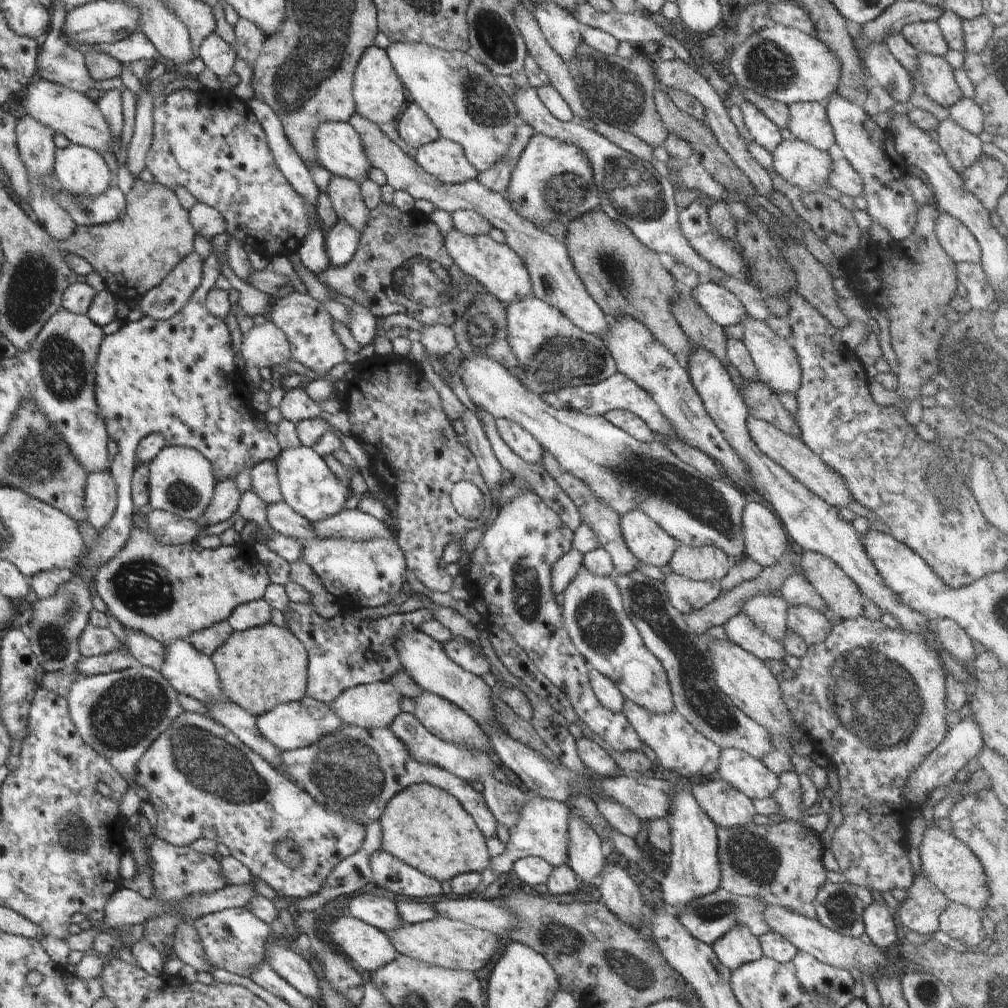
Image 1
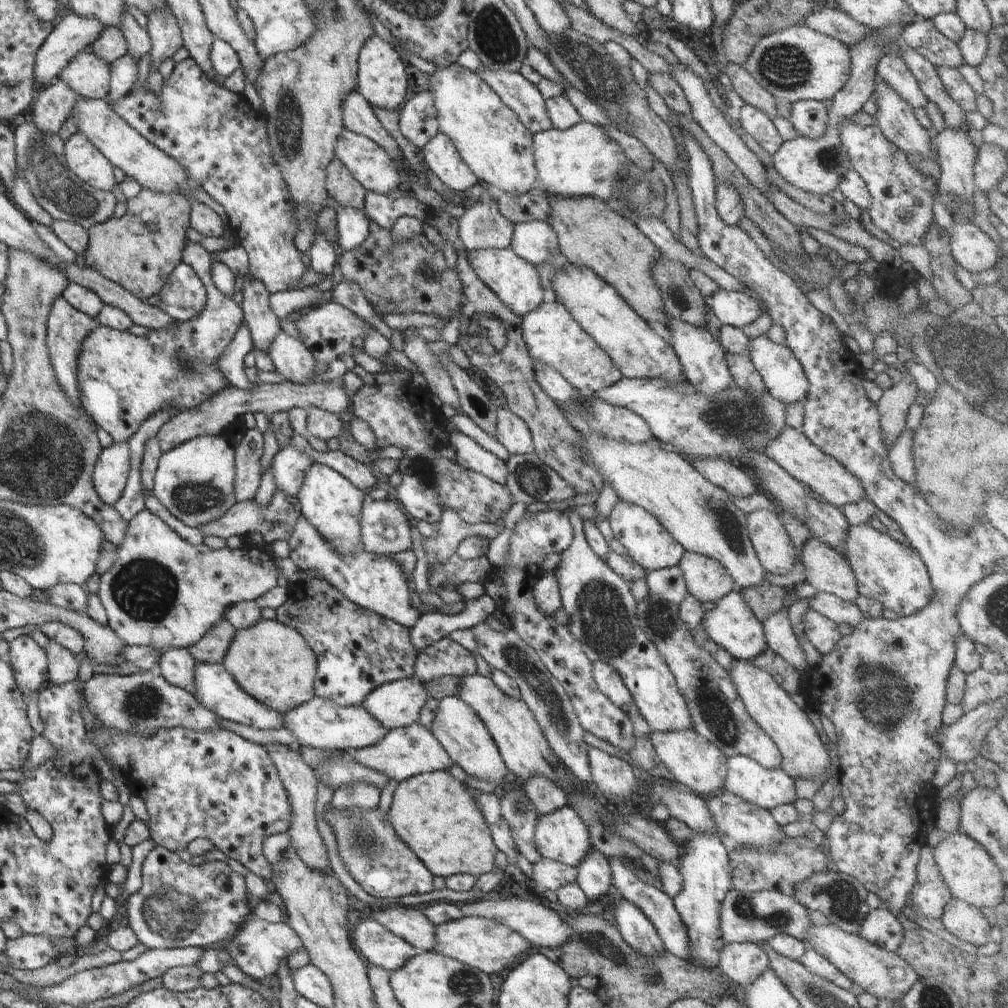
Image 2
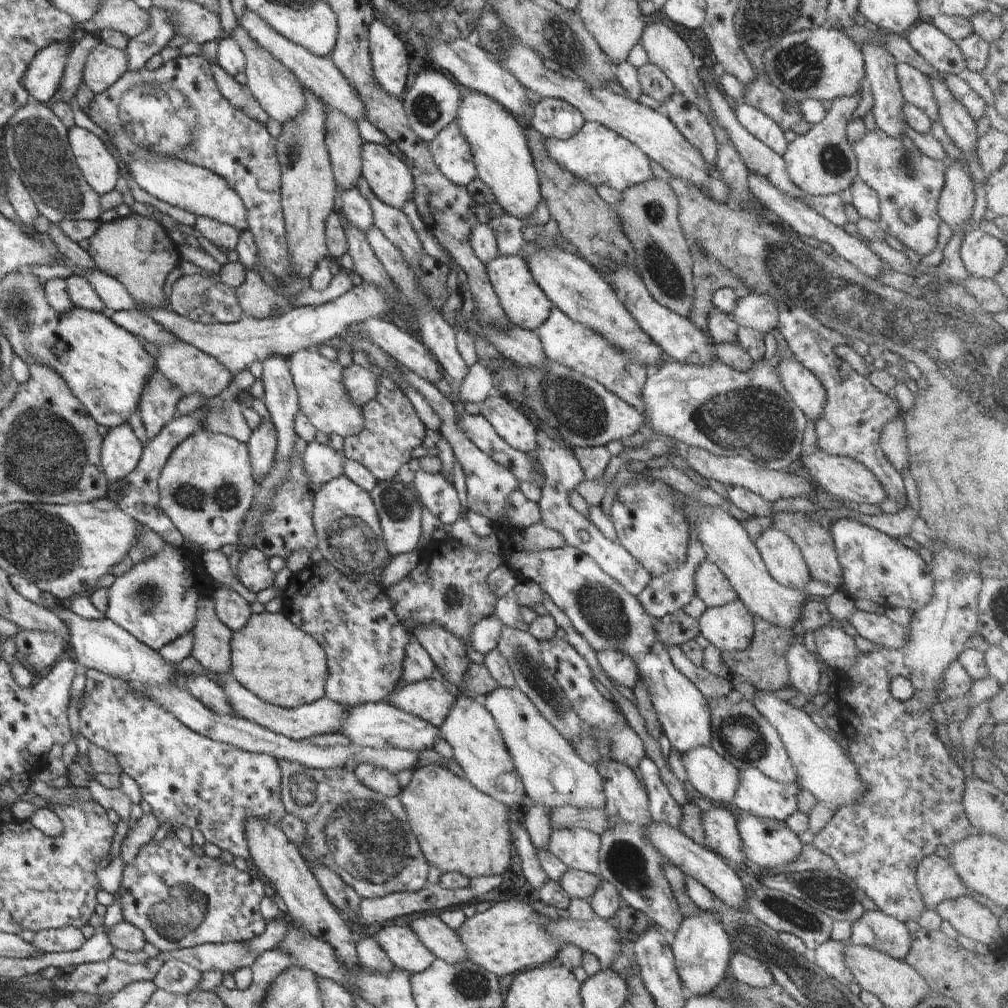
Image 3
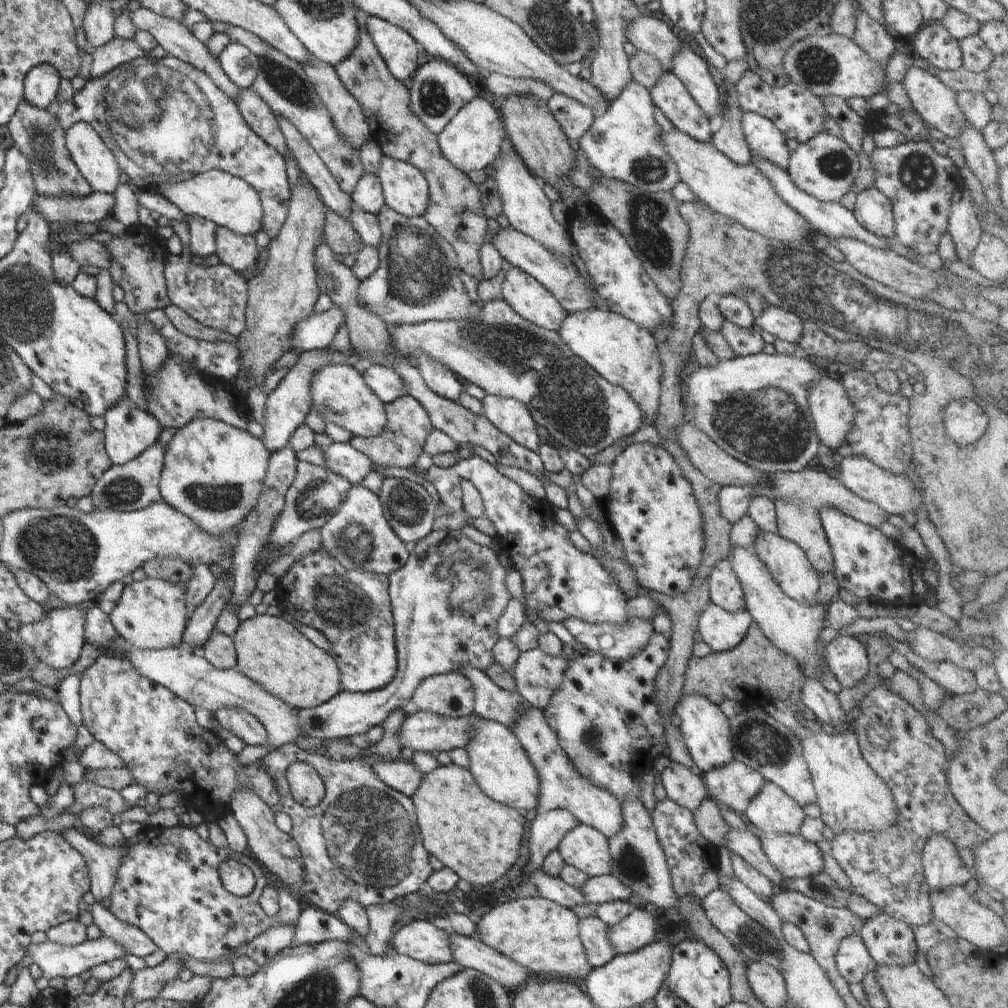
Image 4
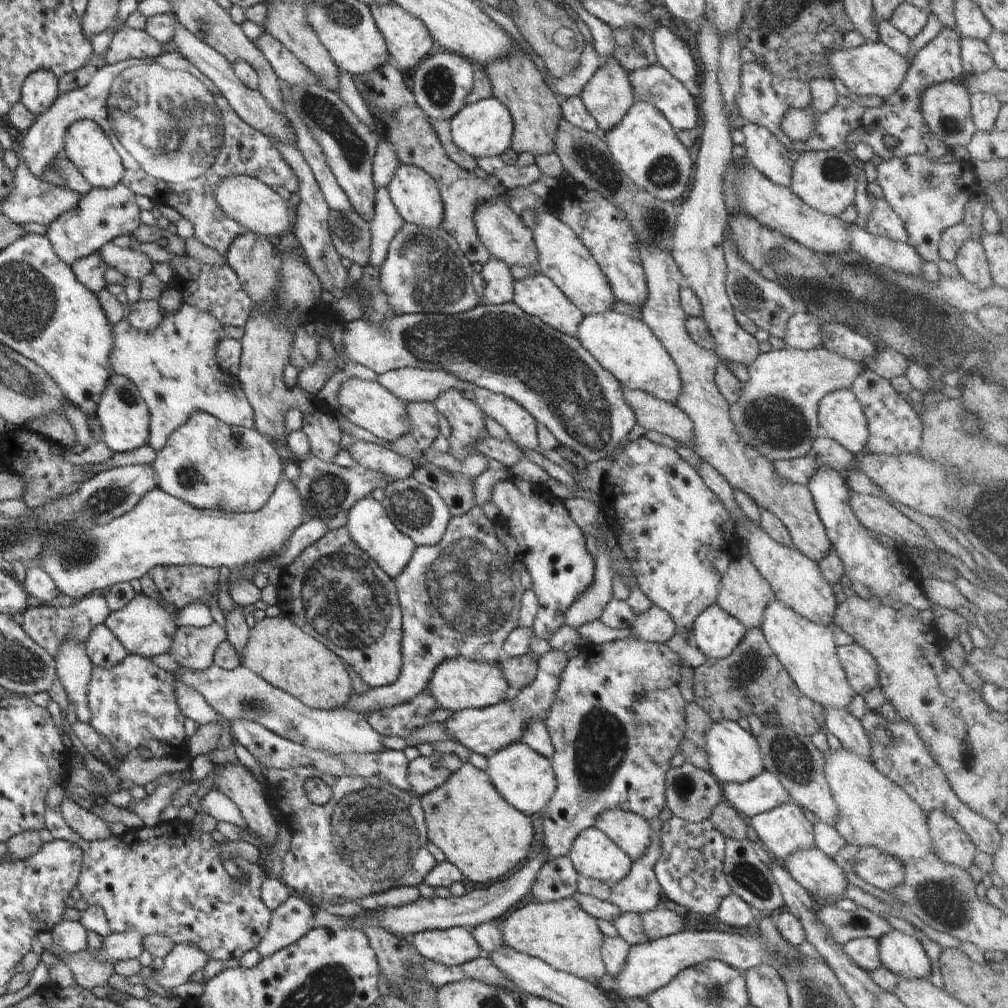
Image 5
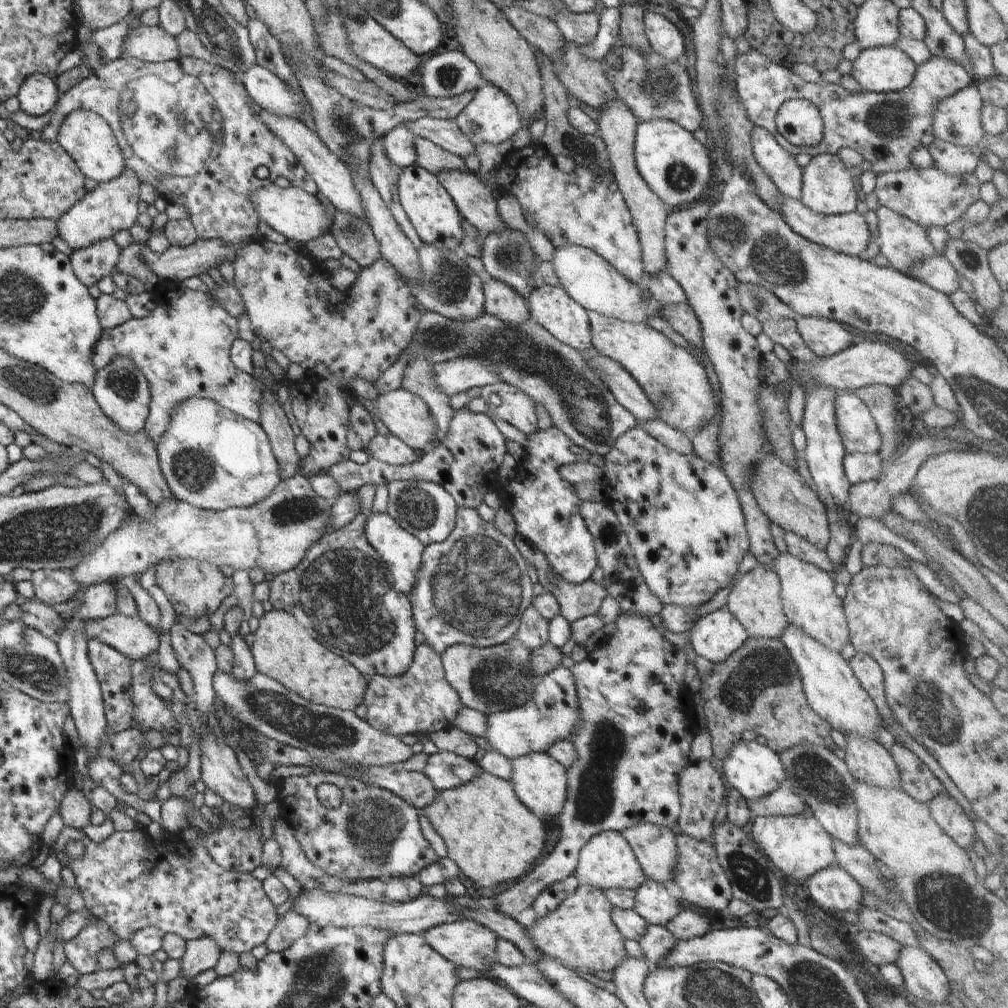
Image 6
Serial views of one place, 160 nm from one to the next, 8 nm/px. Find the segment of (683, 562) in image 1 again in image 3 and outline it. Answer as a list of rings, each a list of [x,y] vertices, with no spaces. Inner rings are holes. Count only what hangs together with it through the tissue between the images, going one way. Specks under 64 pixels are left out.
[[[706,558],[695,572],[695,596],[707,607],[723,607],[739,599],[726,575]]]

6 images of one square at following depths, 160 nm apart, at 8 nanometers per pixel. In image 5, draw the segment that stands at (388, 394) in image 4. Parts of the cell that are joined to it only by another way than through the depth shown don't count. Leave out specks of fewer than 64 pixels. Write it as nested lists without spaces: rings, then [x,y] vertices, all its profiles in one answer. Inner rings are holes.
[[[404,367],[395,371],[382,373],[376,381],[384,385],[392,394],[404,402],[426,401],[433,403],[440,393],[450,389],[460,392],[473,389],[466,381],[461,381],[447,370]]]

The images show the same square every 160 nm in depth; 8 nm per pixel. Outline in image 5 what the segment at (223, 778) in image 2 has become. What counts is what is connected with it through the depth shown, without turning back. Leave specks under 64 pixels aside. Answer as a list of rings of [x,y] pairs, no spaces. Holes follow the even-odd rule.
[[[129,654],[115,667],[94,667],[88,685],[87,699],[91,710],[91,721],[88,724],[92,725],[99,735],[106,737],[123,758],[129,750],[135,748],[142,749],[145,753],[152,752],[148,756],[156,759],[180,759],[184,755],[188,756],[189,739],[184,732],[184,715],[177,705],[173,674],[152,663],[152,659]]]

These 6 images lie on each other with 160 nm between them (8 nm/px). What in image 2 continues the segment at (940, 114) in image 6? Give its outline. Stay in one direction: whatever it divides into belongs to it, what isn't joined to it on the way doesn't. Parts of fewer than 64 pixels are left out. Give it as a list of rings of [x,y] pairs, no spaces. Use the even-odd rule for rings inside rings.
[[[894,55],[881,56],[875,67],[886,84],[889,84],[910,106],[925,109],[929,100],[918,86],[918,81],[906,63]]]

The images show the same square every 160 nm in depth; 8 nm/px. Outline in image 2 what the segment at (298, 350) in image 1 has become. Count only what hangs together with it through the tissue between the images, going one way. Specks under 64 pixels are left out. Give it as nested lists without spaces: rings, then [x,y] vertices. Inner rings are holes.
[[[330,298],[316,307],[298,312],[292,318],[300,334],[303,335],[302,344],[311,350],[318,362],[326,362],[329,366],[336,358],[338,359],[343,354],[350,353],[354,338],[365,340],[372,328],[368,322],[358,317],[356,313],[335,303]]]

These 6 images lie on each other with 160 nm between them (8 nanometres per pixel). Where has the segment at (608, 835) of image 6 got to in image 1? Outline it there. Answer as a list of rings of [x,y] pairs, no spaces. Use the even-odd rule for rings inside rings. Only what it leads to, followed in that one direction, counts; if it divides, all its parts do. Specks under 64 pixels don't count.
[[[523,787],[521,789],[528,798],[528,804],[522,806],[518,824],[509,831],[510,838],[504,852],[490,860],[490,870],[496,876],[511,871],[514,860],[518,858],[539,857],[552,867],[568,864],[568,818],[570,818],[568,805],[536,796],[534,792]]]

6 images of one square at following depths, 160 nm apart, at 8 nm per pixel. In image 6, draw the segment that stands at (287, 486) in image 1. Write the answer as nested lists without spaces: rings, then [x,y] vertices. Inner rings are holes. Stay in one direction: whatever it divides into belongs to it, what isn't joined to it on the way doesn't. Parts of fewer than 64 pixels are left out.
[[[368,513],[365,524],[365,535],[368,542],[380,553],[383,561],[389,566],[395,578],[394,589],[406,596],[413,591],[417,574],[421,567],[421,556],[425,546],[413,534],[404,530],[386,513]]]

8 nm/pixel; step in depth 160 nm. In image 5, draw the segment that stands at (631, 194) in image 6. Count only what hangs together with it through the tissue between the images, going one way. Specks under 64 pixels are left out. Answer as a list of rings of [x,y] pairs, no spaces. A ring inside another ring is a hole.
[[[614,58],[592,75],[584,85],[581,99],[596,120],[599,130],[609,133],[618,126],[636,99],[627,70]],[[641,240],[638,246],[648,289],[647,299],[641,306],[641,320],[650,327],[674,359],[682,381],[682,392],[676,406],[680,407],[693,422],[693,435],[689,442],[678,442],[654,430],[649,430],[643,437],[674,450],[682,446],[692,448],[702,460],[711,464],[733,489],[742,490],[760,509],[766,509],[777,516],[788,529],[793,546],[810,560],[819,563],[832,544],[807,485],[802,486],[784,480],[778,474],[773,462],[739,437],[739,432],[729,415],[729,404],[714,381],[719,358],[713,350],[698,346],[686,330],[685,320],[688,316],[682,310],[679,301],[679,288],[684,278],[676,261],[666,249],[661,249],[649,240]]]

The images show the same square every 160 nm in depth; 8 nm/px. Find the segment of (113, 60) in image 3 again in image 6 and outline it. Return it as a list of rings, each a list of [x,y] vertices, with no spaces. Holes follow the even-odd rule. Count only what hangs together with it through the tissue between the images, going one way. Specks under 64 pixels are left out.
[[[140,25],[128,32],[122,48],[122,56],[134,57],[144,62],[163,63],[176,60],[180,55],[176,39],[160,25]]]

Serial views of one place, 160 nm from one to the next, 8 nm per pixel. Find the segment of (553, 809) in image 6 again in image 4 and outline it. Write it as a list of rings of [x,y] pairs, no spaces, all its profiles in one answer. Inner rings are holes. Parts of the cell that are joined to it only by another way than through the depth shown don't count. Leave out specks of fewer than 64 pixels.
[[[476,715],[474,736],[464,746],[468,754],[468,770],[487,798],[524,813],[538,807],[540,780],[534,764],[522,750],[516,736],[506,726]]]

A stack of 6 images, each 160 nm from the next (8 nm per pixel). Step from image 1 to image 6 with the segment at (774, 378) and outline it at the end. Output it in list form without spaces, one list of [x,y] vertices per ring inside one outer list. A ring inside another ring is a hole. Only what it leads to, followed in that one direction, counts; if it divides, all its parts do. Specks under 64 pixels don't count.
[[[843,391],[835,401],[835,417],[846,453],[876,454],[881,449],[880,431],[861,398]]]

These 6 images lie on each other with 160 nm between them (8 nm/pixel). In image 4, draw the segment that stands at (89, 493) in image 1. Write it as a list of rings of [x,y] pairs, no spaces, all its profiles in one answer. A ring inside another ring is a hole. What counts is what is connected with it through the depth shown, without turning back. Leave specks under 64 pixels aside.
[[[122,396],[110,410],[106,410],[104,420],[106,421],[106,428],[103,431],[105,452],[106,456],[110,458],[111,465],[124,465],[132,462],[146,448],[159,442],[163,431],[158,420],[152,414],[140,410],[128,396]]]

